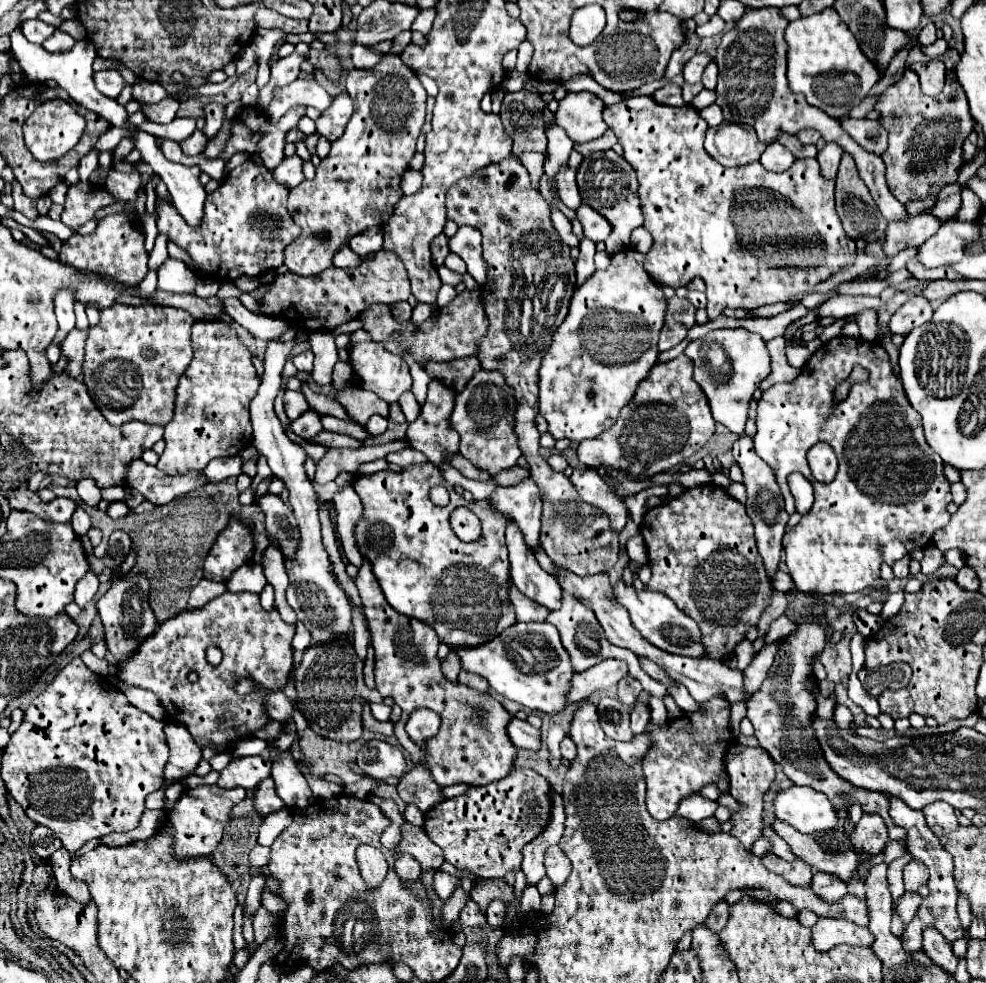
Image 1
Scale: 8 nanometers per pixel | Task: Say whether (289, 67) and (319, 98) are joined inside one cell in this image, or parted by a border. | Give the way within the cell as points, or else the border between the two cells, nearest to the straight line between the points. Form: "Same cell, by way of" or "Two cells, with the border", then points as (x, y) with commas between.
Two cells, with the border (265, 111), (271, 104), (277, 89), (286, 87), (295, 79), (301, 77)

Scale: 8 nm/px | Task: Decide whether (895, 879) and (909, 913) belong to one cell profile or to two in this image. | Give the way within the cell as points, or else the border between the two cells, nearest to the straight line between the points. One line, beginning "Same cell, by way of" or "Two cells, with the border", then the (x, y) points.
Two cells, with the border (896, 912), (898, 907), (898, 900), (902, 898), (902, 896), (906, 892)

